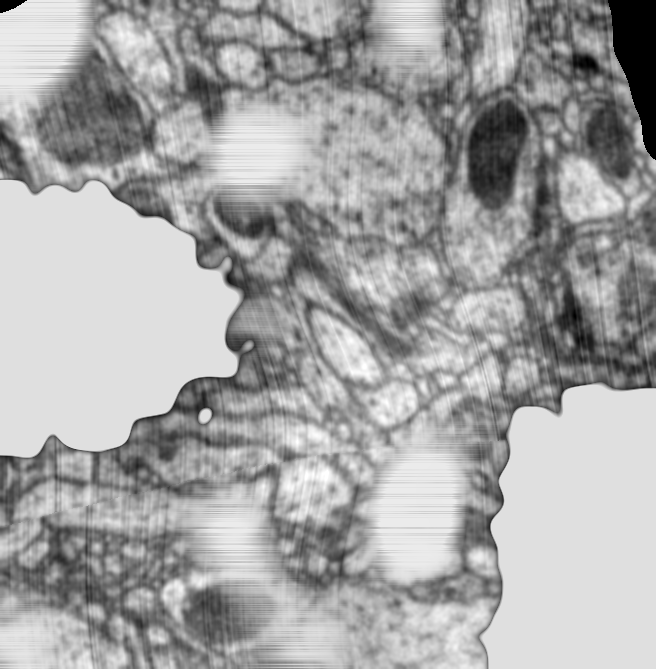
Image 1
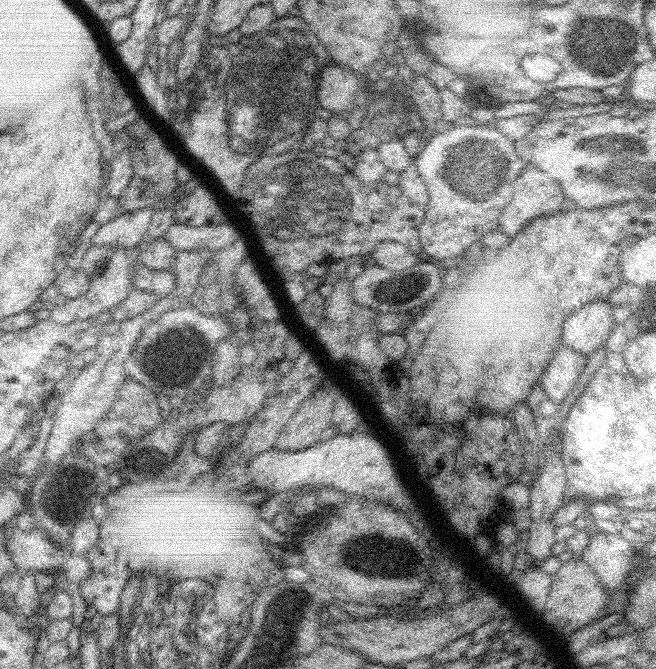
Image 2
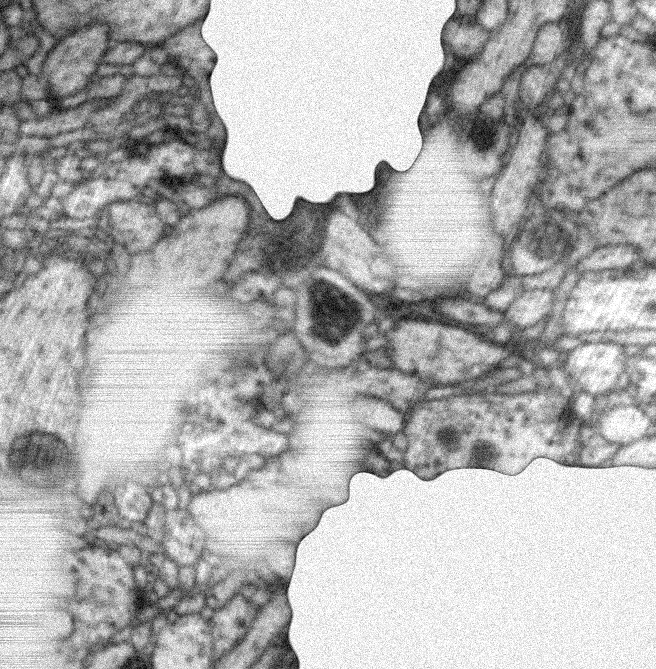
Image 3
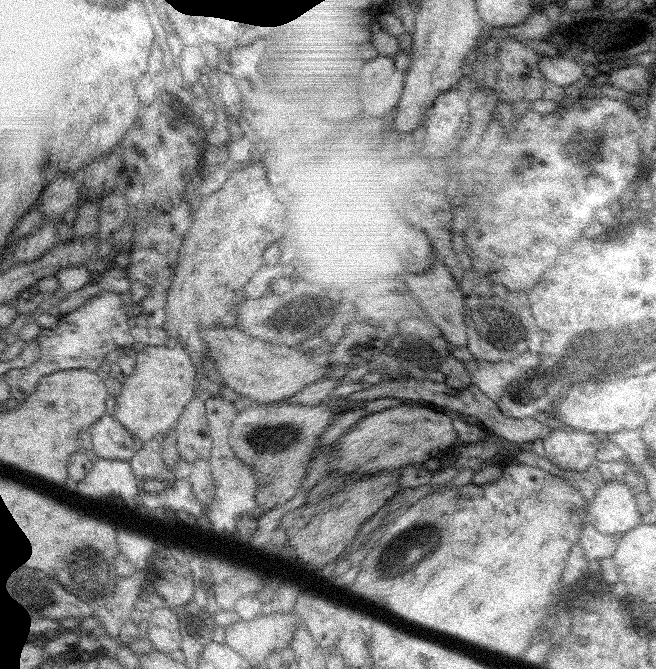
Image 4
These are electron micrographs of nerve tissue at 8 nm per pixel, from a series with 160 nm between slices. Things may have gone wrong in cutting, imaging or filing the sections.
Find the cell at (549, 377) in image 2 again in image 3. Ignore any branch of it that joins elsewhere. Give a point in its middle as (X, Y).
(599, 449)

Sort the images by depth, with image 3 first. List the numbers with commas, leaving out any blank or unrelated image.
3, 4, 1, 2

